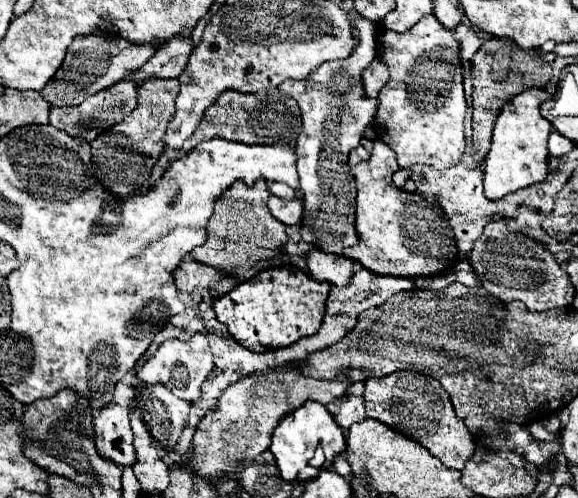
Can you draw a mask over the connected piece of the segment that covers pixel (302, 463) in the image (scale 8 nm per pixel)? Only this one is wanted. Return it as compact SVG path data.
M305 401L301 407L287 413L279 421L279 425L273 431L273 441L271 441L269 451L275 455L275 463L277 463L279 473L285 481L309 481L309 479L317 477L317 469L309 465L317 445L323 445L323 451L325 451L325 465L323 467L325 469L331 467L333 457L337 453L345 451L343 429L337 425L337 421L327 411L325 405L321 405L317 401Z

